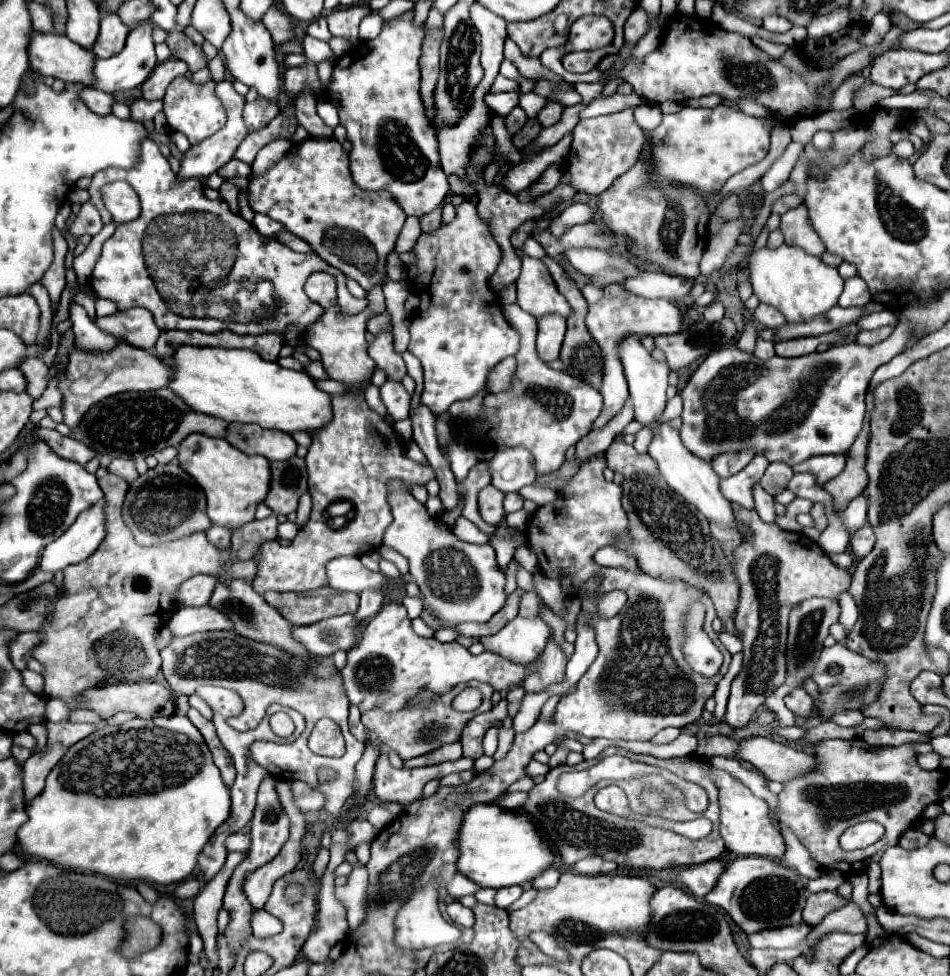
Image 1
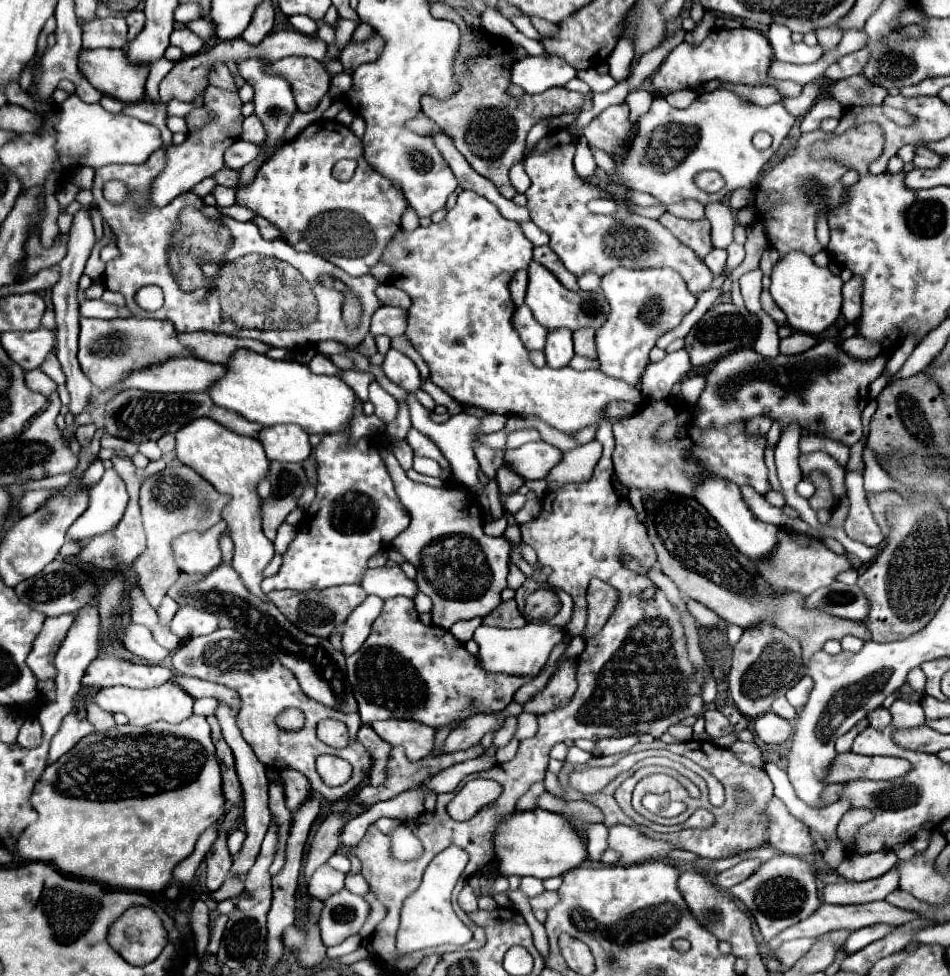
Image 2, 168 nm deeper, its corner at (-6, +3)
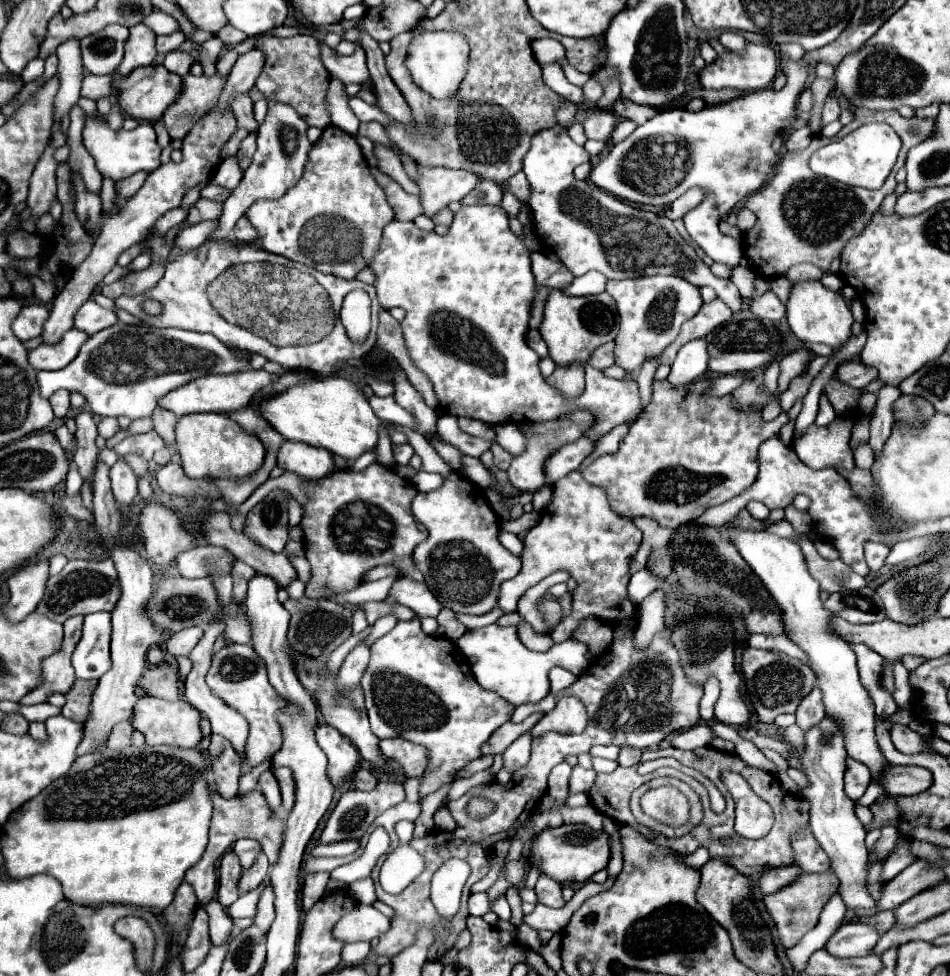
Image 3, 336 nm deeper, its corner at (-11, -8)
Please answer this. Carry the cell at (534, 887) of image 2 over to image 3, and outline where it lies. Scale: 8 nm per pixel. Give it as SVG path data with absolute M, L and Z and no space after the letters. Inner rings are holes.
M540 874L538 882L536 882L536 892L542 904L550 906L550 908L564 908L566 900L562 898L562 884L556 882L554 878L550 878L548 874Z

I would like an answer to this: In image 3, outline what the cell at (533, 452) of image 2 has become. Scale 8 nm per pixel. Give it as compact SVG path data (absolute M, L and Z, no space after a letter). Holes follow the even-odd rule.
M578 438L576 442L570 442L564 448L560 448L546 462L546 480L552 484L552 482L560 480L562 476L566 476L568 472L576 470L584 462L584 458L588 458L592 454L596 444L598 444L598 440Z

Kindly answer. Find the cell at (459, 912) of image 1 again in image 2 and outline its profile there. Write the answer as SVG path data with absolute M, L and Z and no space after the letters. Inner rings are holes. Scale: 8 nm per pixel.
M469 885L463 887L463 891L459 893L457 901L459 901L459 907L461 907L465 913L475 913L475 911L477 911L477 895L473 893L473 889L471 889Z

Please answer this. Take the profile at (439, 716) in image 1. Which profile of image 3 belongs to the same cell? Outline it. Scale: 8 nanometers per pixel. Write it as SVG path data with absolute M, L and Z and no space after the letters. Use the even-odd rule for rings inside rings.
M390 738L380 742L380 750L388 760L394 760L396 764L400 764L406 776L418 778L424 774L428 756L426 756L426 750L420 748L418 744L412 744L400 738Z

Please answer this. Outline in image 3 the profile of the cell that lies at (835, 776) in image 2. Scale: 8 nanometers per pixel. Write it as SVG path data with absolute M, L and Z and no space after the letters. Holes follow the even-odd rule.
M892 766L884 772L882 784L892 796L914 796L932 786L932 772L922 766Z

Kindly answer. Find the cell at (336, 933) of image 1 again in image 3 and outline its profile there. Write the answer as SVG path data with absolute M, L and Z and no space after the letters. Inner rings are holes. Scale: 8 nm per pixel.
M356 904L356 908L346 914L334 928L334 936L342 942L360 942L382 936L390 928L390 918L372 906Z

